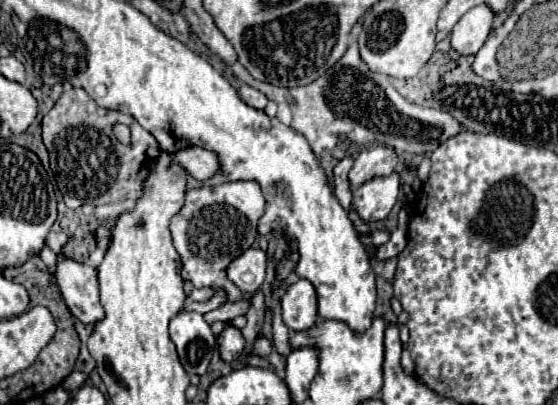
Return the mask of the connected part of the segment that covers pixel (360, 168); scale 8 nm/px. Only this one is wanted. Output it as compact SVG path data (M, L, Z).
M373 145L369 149L363 149L359 157L353 163L353 169L349 171L349 187L355 191L359 185L373 177L385 177L395 171L397 165L397 153L391 147L385 145Z

